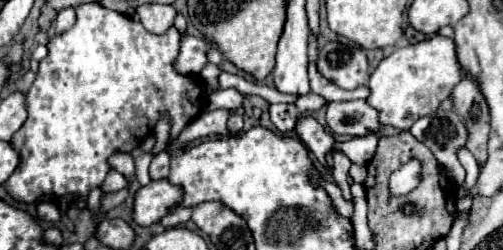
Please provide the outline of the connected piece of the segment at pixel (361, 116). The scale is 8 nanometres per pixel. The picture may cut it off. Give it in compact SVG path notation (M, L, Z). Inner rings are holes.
M333 101L327 107L327 129L335 135L363 137L367 133L375 133L379 127L377 111L369 107L367 101Z

